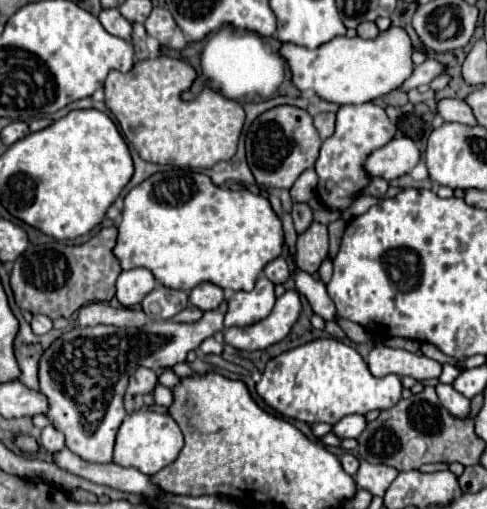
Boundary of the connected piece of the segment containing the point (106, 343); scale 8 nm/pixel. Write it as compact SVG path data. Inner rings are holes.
M206 311L204 317L196 323L174 323L174 321L154 321L144 327L114 327L114 325L96 325L96 327L74 327L60 335L40 357L38 363L38 381L40 393L48 399L46 417L52 427L62 431L66 437L66 447L90 463L110 463L114 439L120 423L128 415L124 409L124 393L128 387L130 375L136 367L174 367L176 363L186 361L188 351L198 349L198 345L212 337L214 333L224 329L224 313L222 311Z

